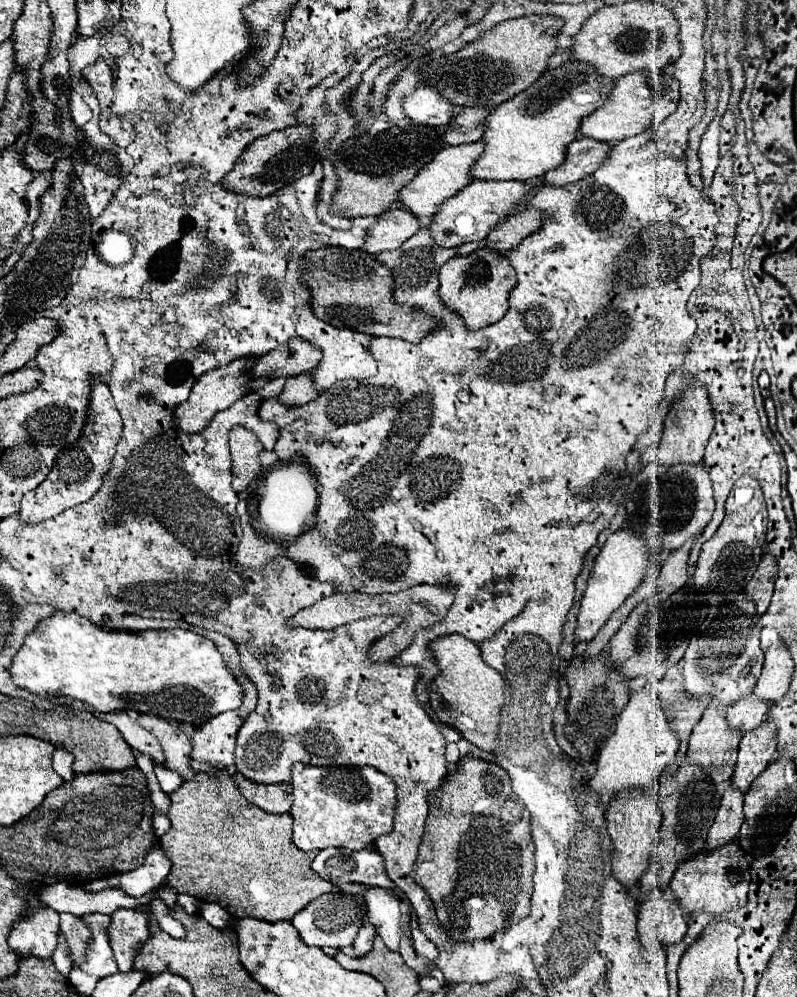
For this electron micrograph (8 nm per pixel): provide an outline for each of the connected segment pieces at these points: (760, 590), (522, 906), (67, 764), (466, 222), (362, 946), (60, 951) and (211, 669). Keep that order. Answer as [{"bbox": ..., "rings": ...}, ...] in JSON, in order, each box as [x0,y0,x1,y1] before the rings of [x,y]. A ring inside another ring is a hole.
[{"bbox":[744,554,776,616],"rings":[[[764,554],[756,574],[752,576],[752,580],[748,582],[744,594],[750,602],[754,602],[756,606],[756,616],[762,616],[770,604],[772,598],[772,590],[774,590],[774,574],[776,574],[776,566],[774,566],[774,556],[772,554]]]},{"bbox":[412,756,534,942],"rings":[[[466,756],[456,770],[446,778],[442,790],[428,798],[430,812],[420,842],[418,860],[412,868],[412,878],[432,898],[436,916],[446,928],[452,942],[490,940],[494,934],[508,930],[530,912],[534,846],[530,842],[530,814],[522,800],[512,792],[510,778],[494,762]]]},{"bbox":[54,748,74,782],"rings":[[[56,748],[56,752],[54,752],[54,770],[66,780],[66,782],[70,782],[72,778],[74,778],[74,772],[72,772],[72,756],[66,752],[66,750],[62,750],[62,748]]]},{"bbox":[428,180,532,248],"rings":[[[472,180],[466,188],[450,196],[442,202],[442,206],[436,210],[432,224],[428,226],[428,232],[436,246],[440,248],[456,248],[466,242],[480,242],[486,238],[492,226],[496,226],[508,212],[516,208],[518,202],[524,200],[532,192],[532,186],[524,182],[498,182],[498,180]]]},{"bbox":[352,924,376,958],"rings":[[[364,924],[364,926],[360,928],[360,932],[358,932],[358,936],[356,936],[354,944],[352,944],[352,948],[354,948],[354,954],[356,954],[358,958],[362,958],[364,954],[368,954],[368,952],[370,952],[374,936],[376,936],[376,930],[374,930],[374,926],[368,926],[368,924]]]},{"bbox":[52,936,72,978],"rings":[[[62,936],[58,938],[58,946],[56,946],[54,954],[52,954],[52,962],[54,962],[56,970],[58,970],[64,978],[68,978],[68,974],[70,974],[70,970],[72,970],[72,958],[70,958],[68,946],[66,946],[66,942],[64,942]]]},{"bbox":[10,612,242,724],"rings":[[[54,612],[52,616],[40,620],[36,624],[36,628],[24,638],[24,644],[20,646],[20,650],[16,652],[16,656],[12,658],[12,666],[10,666],[10,676],[14,680],[16,686],[38,694],[38,696],[66,696],[72,700],[80,700],[84,704],[88,704],[92,710],[96,712],[108,712],[108,710],[174,710],[174,718],[188,718],[190,724],[198,724],[204,722],[206,718],[212,718],[220,712],[228,712],[228,710],[236,710],[242,704],[242,688],[238,686],[238,682],[234,680],[234,676],[230,674],[230,670],[224,666],[222,656],[218,652],[218,648],[208,640],[202,638],[194,632],[188,630],[142,630],[142,632],[124,632],[124,630],[112,630],[106,632],[98,626],[94,626],[92,622],[88,622],[86,618],[74,614],[74,612]]]}]

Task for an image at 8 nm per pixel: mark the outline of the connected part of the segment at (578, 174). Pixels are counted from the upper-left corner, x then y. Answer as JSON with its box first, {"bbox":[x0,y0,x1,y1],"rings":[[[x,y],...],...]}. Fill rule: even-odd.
{"bbox":[542,138,608,186],"rings":[[[580,138],[568,144],[566,158],[560,166],[546,172],[542,186],[566,186],[578,182],[586,174],[592,174],[606,160],[608,144],[594,142],[590,138]]]}

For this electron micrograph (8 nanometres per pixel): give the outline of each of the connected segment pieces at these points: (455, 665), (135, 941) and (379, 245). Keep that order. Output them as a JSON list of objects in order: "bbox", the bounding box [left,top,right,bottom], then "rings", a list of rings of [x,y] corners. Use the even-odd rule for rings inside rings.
[{"bbox":[428,634,502,752],"rings":[[[460,634],[436,638],[434,642],[430,642],[430,650],[440,668],[440,674],[428,684],[428,698],[438,720],[456,728],[462,738],[466,738],[480,750],[492,752],[496,746],[498,714],[502,710],[502,676],[482,660],[476,644]]]},{"bbox":[110,910,148,972],"rings":[[[116,910],[110,924],[112,950],[120,972],[130,972],[136,950],[148,938],[148,916],[138,910]]]},{"bbox":[364,208,420,254],"rings":[[[390,208],[382,212],[374,226],[368,228],[364,250],[368,254],[380,254],[384,250],[396,250],[402,242],[406,242],[410,236],[418,232],[420,224],[418,218],[414,218],[410,212]]]}]

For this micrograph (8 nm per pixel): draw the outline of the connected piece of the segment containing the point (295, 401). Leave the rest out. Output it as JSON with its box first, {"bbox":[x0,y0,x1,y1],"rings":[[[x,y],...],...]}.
{"bbox":[278,374,318,406],"rings":[[[300,374],[286,380],[284,390],[278,394],[278,402],[282,402],[284,406],[304,406],[316,396],[318,392],[314,390],[314,386],[310,386],[310,376]]]}

